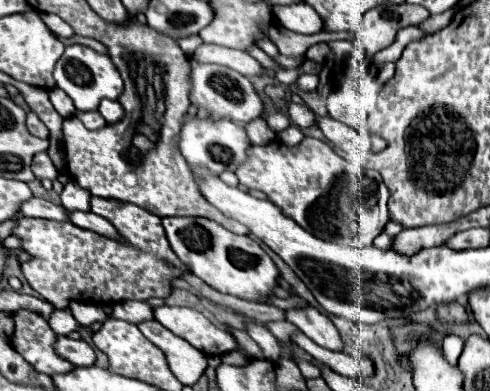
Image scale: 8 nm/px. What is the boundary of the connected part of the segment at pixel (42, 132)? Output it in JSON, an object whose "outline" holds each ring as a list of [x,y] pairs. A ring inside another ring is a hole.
{"outline":[[[28,112],[26,126],[28,126],[30,134],[34,134],[34,136],[38,136],[38,138],[48,138],[48,136],[50,136],[50,132],[48,132],[46,124],[44,124],[44,122],[34,114],[34,112]]]}

